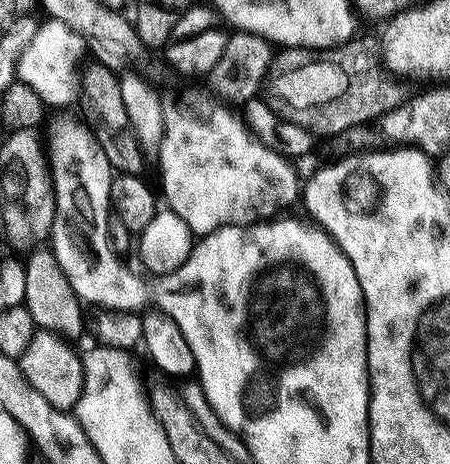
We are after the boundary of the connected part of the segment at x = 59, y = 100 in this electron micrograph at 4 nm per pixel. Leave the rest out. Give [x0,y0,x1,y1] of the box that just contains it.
[16,18,86,108]

